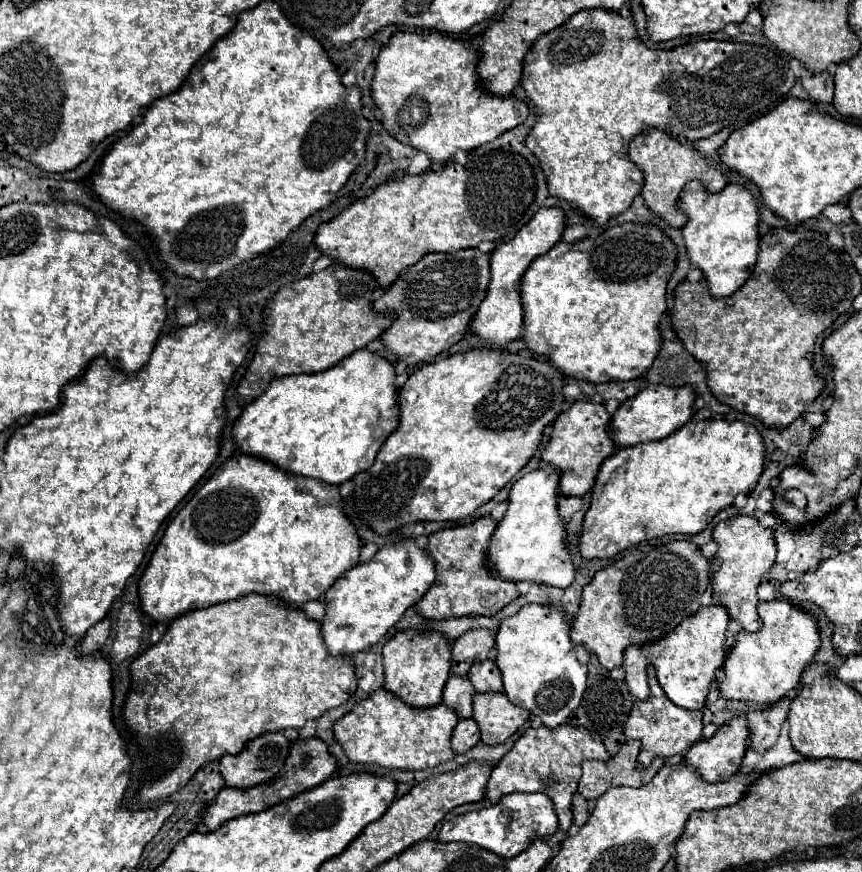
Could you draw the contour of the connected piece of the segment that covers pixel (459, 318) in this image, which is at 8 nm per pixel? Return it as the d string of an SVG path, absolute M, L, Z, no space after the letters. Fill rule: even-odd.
M464 248L452 254L430 252L422 256L398 276L382 298L374 302L376 312L394 316L392 326L382 334L380 342L408 368L436 360L466 334L470 318L486 296L488 282L490 258L478 248Z

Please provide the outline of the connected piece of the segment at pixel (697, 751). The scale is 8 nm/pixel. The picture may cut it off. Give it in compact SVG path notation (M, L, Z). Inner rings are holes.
M732 718L710 740L700 740L686 754L684 762L698 770L704 782L724 782L742 764L748 748L748 722Z

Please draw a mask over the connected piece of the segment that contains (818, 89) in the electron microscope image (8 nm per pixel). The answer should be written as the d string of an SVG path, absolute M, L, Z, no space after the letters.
M802 68L800 82L802 82L804 90L810 94L810 98L816 104L830 104L832 102L832 96L834 96L834 78L832 78L830 72L810 74L808 70Z

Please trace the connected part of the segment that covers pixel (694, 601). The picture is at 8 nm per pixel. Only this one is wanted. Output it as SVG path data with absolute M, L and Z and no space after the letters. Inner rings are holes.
M682 540L682 542L668 542L662 546L640 546L632 552L626 552L618 566L606 566L588 586L584 586L582 602L576 614L576 620L570 630L570 640L574 644L584 646L588 652L596 654L600 664L606 670L614 670L622 664L622 652L628 646L642 646L652 644L666 634L670 634L682 620L696 614L700 608L700 596L706 592L710 582L710 562L700 554L698 546Z

